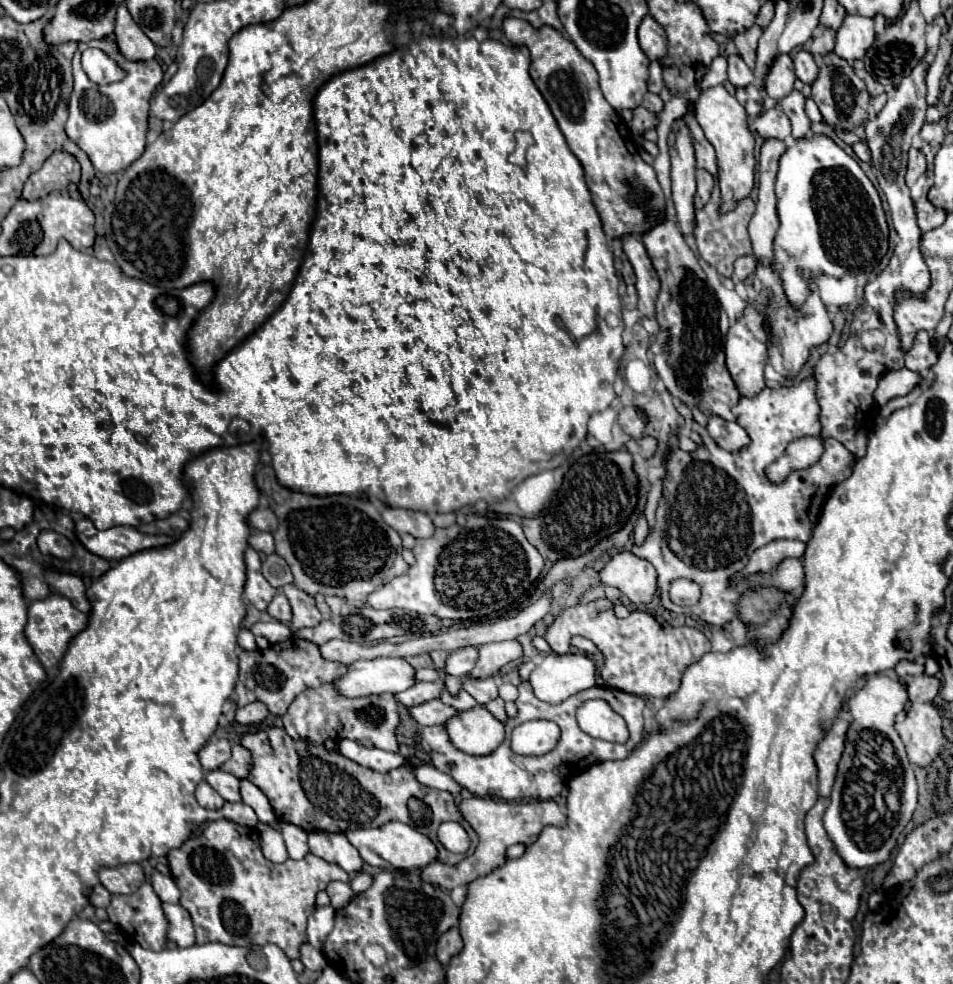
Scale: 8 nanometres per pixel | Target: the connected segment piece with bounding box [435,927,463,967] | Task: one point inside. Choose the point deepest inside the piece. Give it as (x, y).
(449, 943)

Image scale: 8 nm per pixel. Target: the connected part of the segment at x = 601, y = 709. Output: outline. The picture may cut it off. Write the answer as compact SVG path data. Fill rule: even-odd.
M587 699L577 709L579 727L595 739L627 743L629 729L625 719L603 699Z

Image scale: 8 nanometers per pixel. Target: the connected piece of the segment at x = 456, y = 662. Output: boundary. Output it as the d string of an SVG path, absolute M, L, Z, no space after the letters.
M461 647L457 651L451 651L445 661L445 673L453 677L463 677L471 673L477 661L477 649L475 647Z

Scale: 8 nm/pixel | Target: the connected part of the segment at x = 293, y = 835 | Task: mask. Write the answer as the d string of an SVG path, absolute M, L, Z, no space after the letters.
M279 821L279 827L281 827L281 835L285 839L289 857L301 855L301 847L307 847L307 833L303 829L299 829L297 825L291 825L285 821Z

